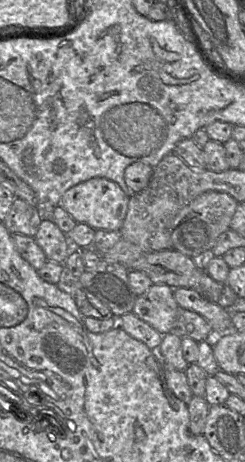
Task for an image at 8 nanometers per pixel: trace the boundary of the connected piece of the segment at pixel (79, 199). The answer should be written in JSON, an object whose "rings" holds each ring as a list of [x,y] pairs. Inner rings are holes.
{"rings":[[[95,177],[69,188],[61,197],[61,206],[77,223],[84,223],[95,230],[120,231],[128,210],[130,197],[109,179]]]}

